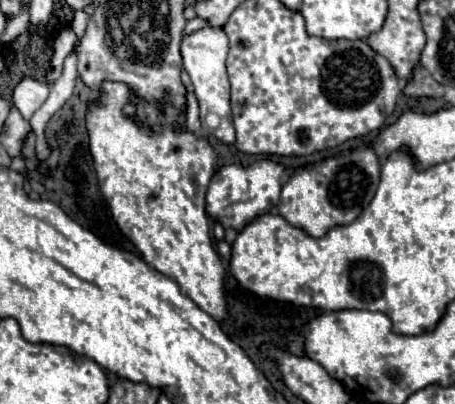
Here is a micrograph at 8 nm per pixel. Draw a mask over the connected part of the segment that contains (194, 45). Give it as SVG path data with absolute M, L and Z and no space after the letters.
M205 26L191 36L183 36L181 54L183 54L183 68L187 70L187 74L191 78L193 92L195 92L199 108L201 108L203 126L205 126L205 116L207 114L215 114L221 120L217 128L205 128L205 130L209 132L209 136L219 138L225 144L233 144L235 142L235 128L233 128L233 122L231 122L229 78L227 78L227 70L225 70L225 60L227 60L227 54L229 54L229 40L227 40L225 32L221 28Z

